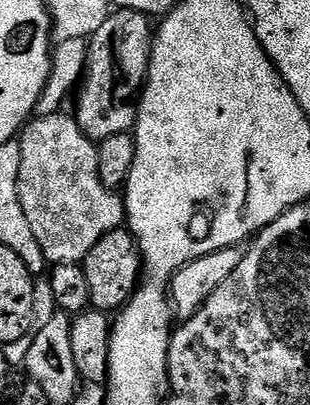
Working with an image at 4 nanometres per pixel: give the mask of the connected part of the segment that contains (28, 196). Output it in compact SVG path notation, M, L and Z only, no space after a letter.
M62 111L46 117L34 116L19 134L21 142L21 150L19 151L19 203L23 203L23 215L27 215L27 224L31 227L31 235L35 235L35 243L39 243L45 260L50 266L62 265L63 263L81 265L85 260L85 256L95 247L95 243L99 243L99 239L103 239L103 235L122 228L127 221L124 200L114 190L103 187L103 179L99 179L97 145L87 135L83 135L76 116L69 114L68 117L67 114L68 112Z

